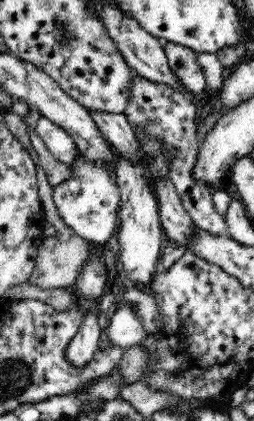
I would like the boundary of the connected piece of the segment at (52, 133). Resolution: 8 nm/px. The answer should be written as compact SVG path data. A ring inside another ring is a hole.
M42 116L38 119L36 133L44 140L44 144L55 159L68 167L73 164L75 157L80 154L70 135L46 117Z

